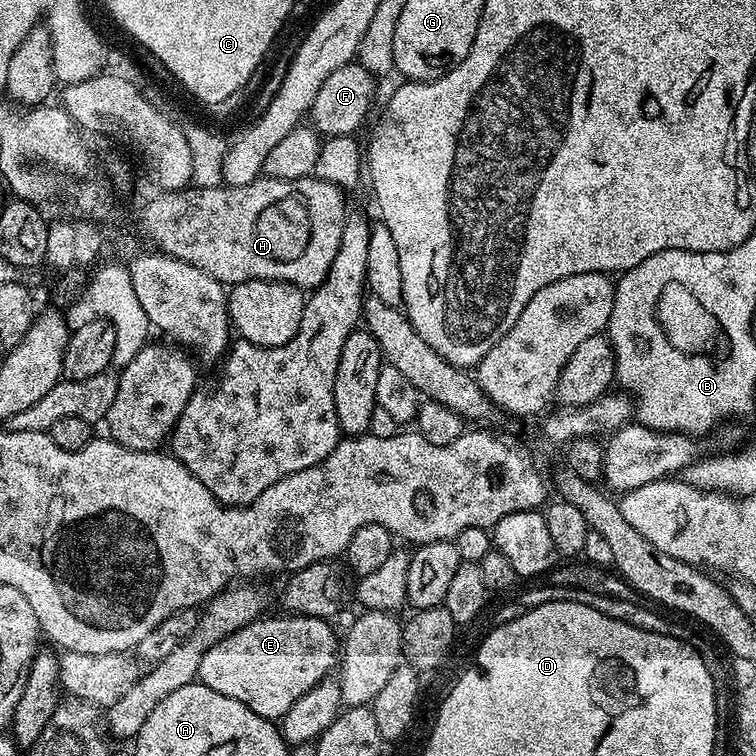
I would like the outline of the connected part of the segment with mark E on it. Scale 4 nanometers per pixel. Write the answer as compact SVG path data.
M265 615L263 618L242 626L234 634L230 634L218 646L210 646L202 658L202 666L198 666L199 683L210 686L210 690L218 690L218 694L226 694L226 698L234 698L242 702L242 706L250 706L254 714L276 722L302 698L318 682L329 675L338 664L338 632L331 628L327 619L319 616L280 616Z

